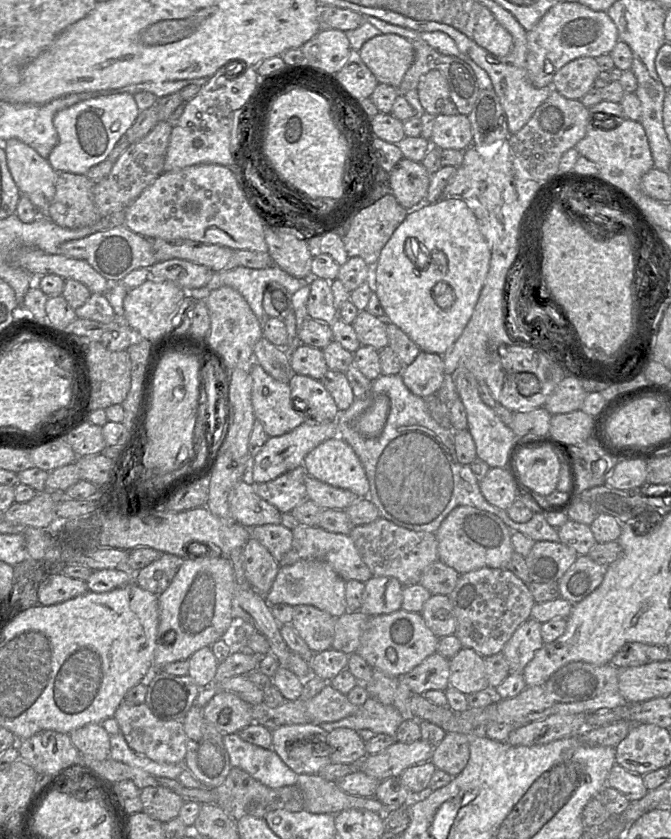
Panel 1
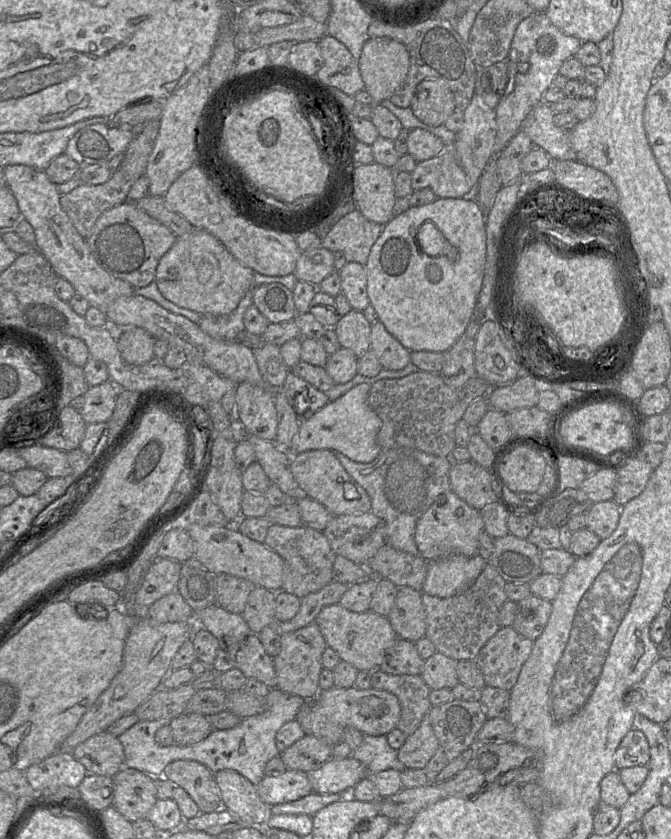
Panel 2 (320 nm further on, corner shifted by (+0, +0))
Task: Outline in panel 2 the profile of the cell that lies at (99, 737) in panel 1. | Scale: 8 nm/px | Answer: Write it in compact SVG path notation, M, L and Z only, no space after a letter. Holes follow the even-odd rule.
M107 731L96 734L72 750L88 773L114 777L125 766L125 752L118 737Z

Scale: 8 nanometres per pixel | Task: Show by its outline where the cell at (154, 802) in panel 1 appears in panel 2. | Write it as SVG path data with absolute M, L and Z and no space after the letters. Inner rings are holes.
M123 767L113 777L112 806L131 822L147 819L158 800L155 779L158 777Z

